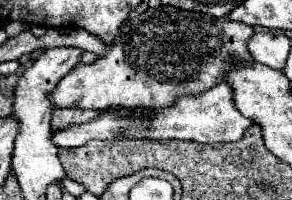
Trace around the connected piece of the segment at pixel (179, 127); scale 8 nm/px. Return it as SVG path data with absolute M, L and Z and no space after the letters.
M219 83L205 93L199 95L185 95L175 99L173 105L163 109L117 109L117 111L105 111L97 119L83 123L83 125L71 125L67 129L61 129L51 135L51 141L59 149L75 149L85 145L91 139L117 139L117 137L129 137L129 139L179 139L179 141L195 141L195 143L221 143L221 141L239 141L253 123L251 119L243 117L235 103L231 103L231 87L227 83Z

